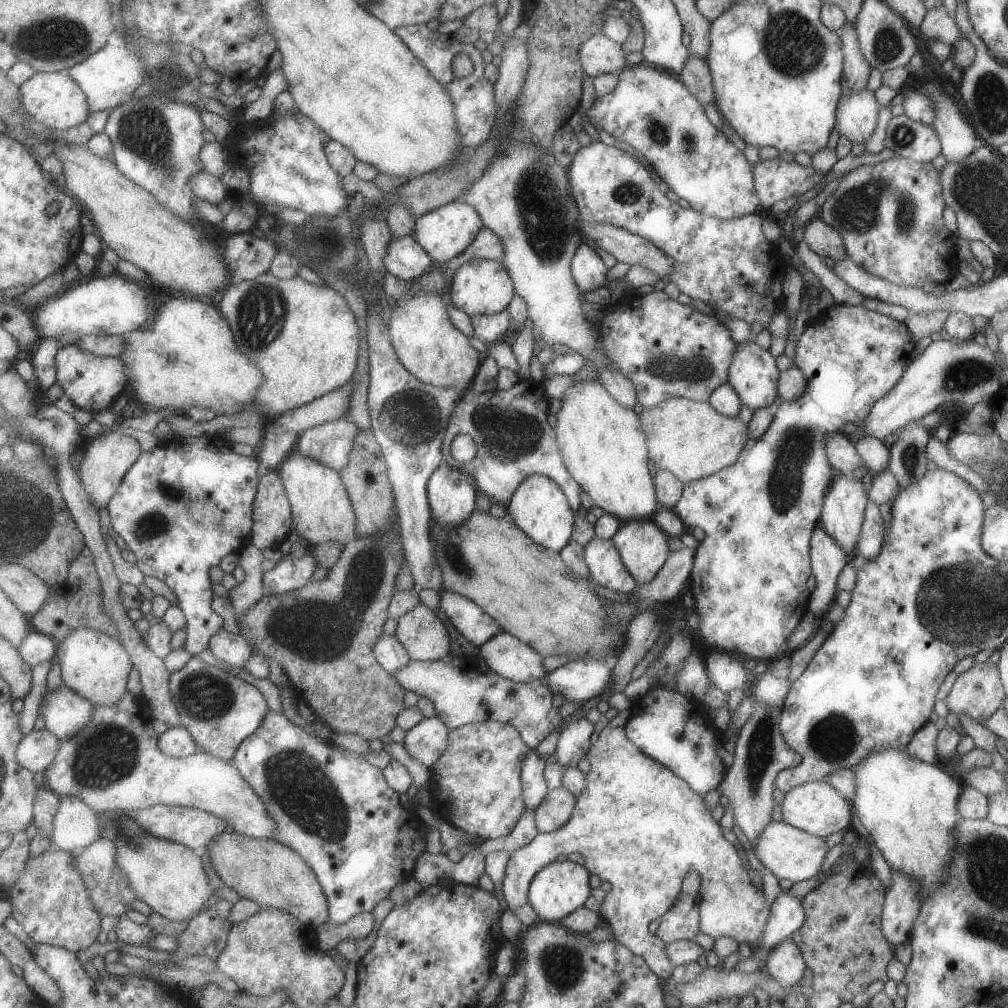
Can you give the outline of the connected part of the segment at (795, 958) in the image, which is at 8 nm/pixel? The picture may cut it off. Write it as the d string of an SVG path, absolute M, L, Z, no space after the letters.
M791 937L784 938L766 958L766 972L781 988L797 988L807 965L803 954Z

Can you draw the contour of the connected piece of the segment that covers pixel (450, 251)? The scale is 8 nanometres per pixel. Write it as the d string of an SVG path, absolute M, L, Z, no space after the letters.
M461 199L417 219L415 236L418 242L430 252L435 261L444 264L447 261L454 260L456 256L464 254L476 242L484 227L485 220L482 218L481 212Z

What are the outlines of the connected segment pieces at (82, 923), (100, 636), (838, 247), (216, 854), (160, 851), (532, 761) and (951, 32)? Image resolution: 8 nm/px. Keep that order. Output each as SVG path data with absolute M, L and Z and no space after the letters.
M57 847L42 856L31 856L28 870L10 890L10 896L14 902L13 918L36 944L54 944L77 953L99 942L104 916L90 896L84 874L74 864L76 854Z
M82 628L60 644L58 660L62 663L64 680L74 692L91 700L96 706L116 706L125 699L130 692L130 674L136 666L133 656L121 640L99 630Z
M816 216L807 224L803 240L821 257L833 258L836 262L847 257L842 236L819 216Z
M231 829L209 845L214 868L226 885L238 890L244 899L259 902L263 908L292 912L304 924L316 928L331 920L331 906L318 873L305 857L292 847L272 839L258 839Z
M122 810L99 812L104 835L118 841L118 864L130 878L140 899L174 922L191 921L210 907L215 887L205 870L204 858L185 844L152 836L144 825Z
M531 750L523 764L523 780L527 810L538 810L551 791L545 772L548 758L542 758L538 750Z
M944 5L927 11L920 25L920 31L930 42L939 41L950 45L962 36L960 28L956 25L956 20L948 14Z

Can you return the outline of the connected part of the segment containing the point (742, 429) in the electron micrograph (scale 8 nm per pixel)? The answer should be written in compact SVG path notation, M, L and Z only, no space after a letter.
M674 397L657 404L654 408L640 408L639 416L642 423L642 432L646 434L653 469L668 470L670 474L679 478L683 484L696 482L734 464L746 443L750 443L748 426L738 416L732 418L720 414L709 402L690 400L687 397Z

